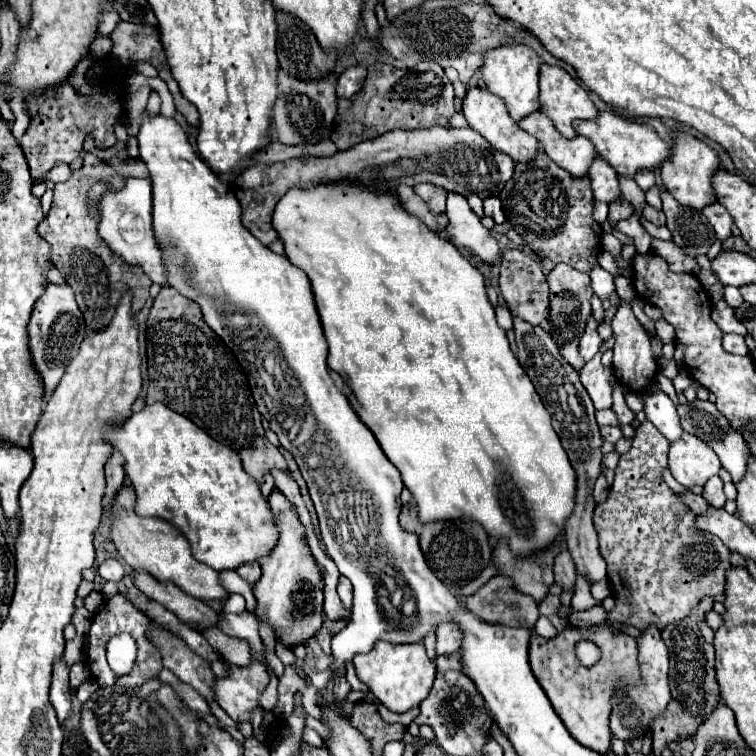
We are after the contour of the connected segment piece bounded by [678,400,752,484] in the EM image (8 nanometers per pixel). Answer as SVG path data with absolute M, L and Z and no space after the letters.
M694 400L694 402L688 402L688 404L680 404L678 406L678 414L680 414L680 420L682 420L682 428L686 432L694 434L696 438L704 440L718 454L718 458L722 462L722 468L726 468L730 472L732 482L738 484L742 480L746 468L748 468L748 458L752 456L750 448L748 448L748 442L744 440L744 436L740 432L736 432L736 430L730 428L728 420L718 412L718 408L710 400L706 400L706 402Z

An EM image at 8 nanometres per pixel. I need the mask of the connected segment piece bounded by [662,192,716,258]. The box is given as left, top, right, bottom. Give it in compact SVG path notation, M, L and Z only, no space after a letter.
M662 192L662 204L662 210L668 220L666 226L672 232L672 242L692 258L708 254L710 244L714 244L716 240L716 234L708 224L706 216L702 212L678 204L668 192Z

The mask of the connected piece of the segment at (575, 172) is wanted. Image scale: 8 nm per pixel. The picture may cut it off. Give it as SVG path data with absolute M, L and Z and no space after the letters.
M534 112L532 116L526 116L520 126L532 134L544 148L544 152L566 172L570 172L574 178L582 178L588 174L590 164L594 162L594 158L598 156L594 144L584 138L584 136L576 136L574 140L568 140L564 136L560 136L560 132L554 128L552 120L542 114L542 112Z

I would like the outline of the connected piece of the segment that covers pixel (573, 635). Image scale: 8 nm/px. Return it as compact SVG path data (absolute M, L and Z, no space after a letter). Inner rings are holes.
M610 626L588 628L588 630L570 628L570 630L560 632L552 640L546 640L534 634L530 640L530 666L532 666L532 672L538 684L544 688L556 714L560 716L560 720L564 722L572 738L594 752L608 754L612 748L610 726L608 726L610 712L612 712L610 698L614 696L620 684L630 684L630 686L640 684L636 640L628 634L614 636ZM580 640L592 640L602 652L602 658L592 668L584 668L574 654L574 646Z

